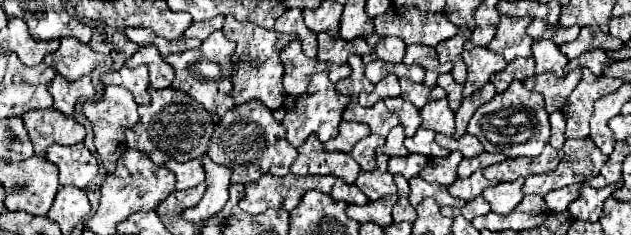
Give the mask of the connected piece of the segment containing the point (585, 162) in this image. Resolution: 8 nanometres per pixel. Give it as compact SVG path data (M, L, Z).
M574 137L564 143L564 159L554 171L544 175L526 177L522 185L524 195L546 195L552 189L560 189L574 183L584 183L596 177L606 163L606 155L594 145L590 137Z

